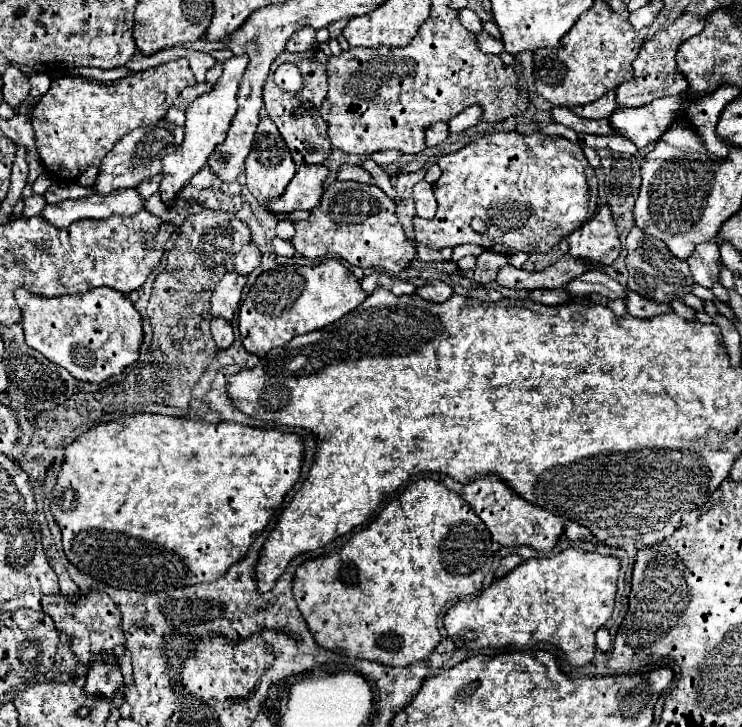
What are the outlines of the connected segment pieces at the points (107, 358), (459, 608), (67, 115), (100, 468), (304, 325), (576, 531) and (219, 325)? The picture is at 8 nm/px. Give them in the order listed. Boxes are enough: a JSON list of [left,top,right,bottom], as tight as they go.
[[16,286,142,382],[444,548,620,666],[28,58,196,182],[50,414,304,592],[238,258,366,356],[564,522,592,540],[210,320,232,350]]

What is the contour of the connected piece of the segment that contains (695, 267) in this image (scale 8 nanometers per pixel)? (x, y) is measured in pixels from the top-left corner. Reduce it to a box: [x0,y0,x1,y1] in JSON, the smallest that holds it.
[686,240,720,288]

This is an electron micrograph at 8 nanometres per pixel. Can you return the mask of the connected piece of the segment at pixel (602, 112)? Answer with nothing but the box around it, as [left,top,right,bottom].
[570,92,618,118]

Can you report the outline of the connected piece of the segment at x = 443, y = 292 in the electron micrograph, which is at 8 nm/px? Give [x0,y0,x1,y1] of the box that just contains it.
[416,280,452,302]

